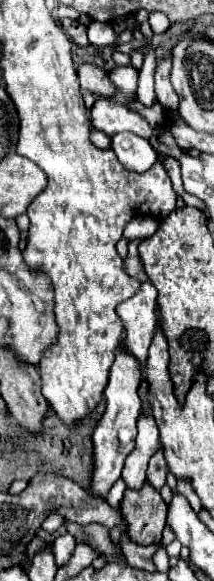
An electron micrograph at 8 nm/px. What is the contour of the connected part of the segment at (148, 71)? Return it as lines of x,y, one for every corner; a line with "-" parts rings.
150,50
144,56
144,64
140,68
140,78
138,78
138,100
142,104
154,104
156,94
154,94
154,68
156,68
156,50

